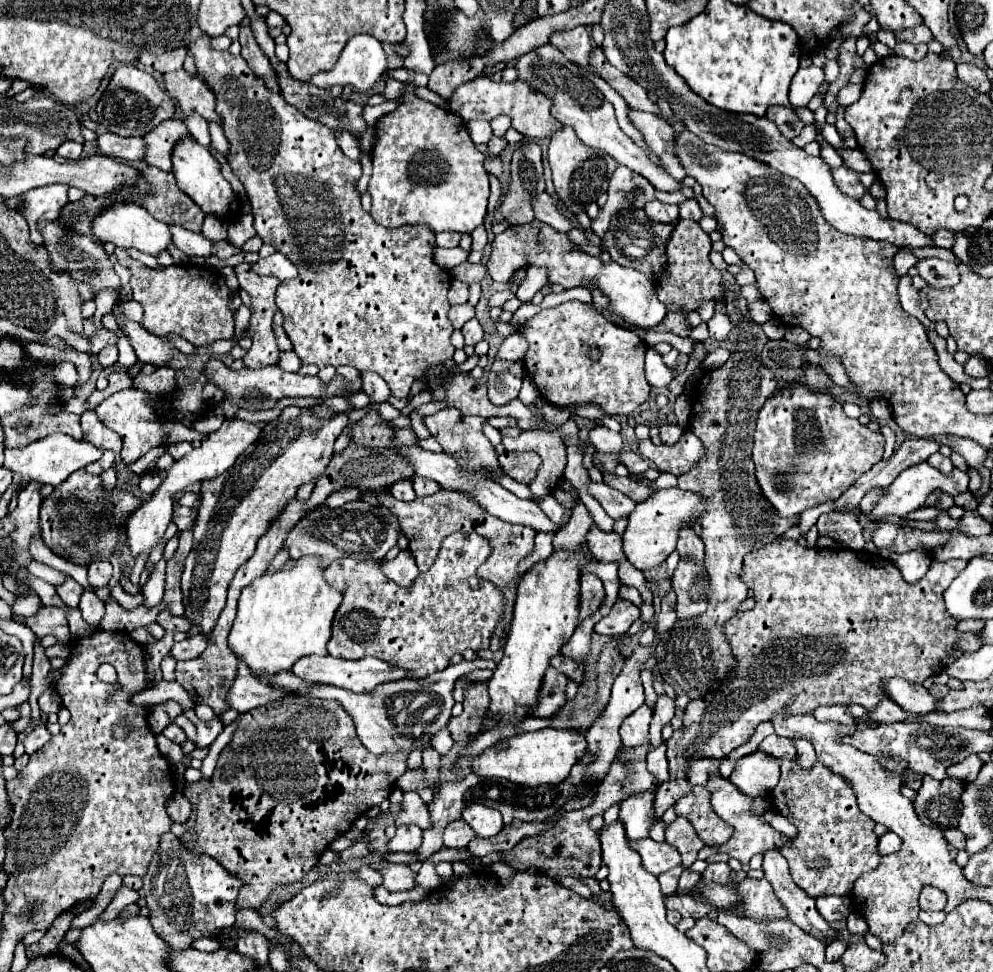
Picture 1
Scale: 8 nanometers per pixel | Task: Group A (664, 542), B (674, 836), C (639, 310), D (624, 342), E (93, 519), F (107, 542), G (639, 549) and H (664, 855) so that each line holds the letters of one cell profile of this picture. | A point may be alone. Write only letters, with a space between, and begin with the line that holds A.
A G
B
C
D
E F
H

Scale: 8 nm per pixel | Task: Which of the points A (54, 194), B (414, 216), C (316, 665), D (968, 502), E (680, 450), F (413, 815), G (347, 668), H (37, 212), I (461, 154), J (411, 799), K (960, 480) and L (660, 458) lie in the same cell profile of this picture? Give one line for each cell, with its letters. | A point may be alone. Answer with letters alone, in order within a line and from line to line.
A H
B I
C G
D
E L
F J
K

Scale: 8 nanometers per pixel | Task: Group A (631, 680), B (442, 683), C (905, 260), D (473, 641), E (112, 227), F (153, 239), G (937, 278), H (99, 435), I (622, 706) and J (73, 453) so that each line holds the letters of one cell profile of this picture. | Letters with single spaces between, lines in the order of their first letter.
A I
B
C
D
E F
G
H
J

